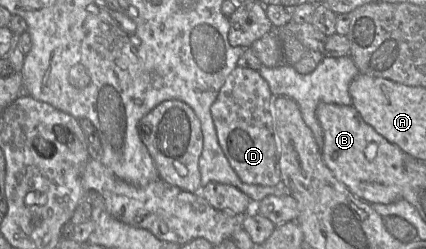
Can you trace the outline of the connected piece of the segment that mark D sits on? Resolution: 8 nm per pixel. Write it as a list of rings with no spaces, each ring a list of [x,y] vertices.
[[[237,66],[228,75],[210,109],[219,145],[246,184],[276,186],[281,182],[273,97],[267,81],[258,71]]]

